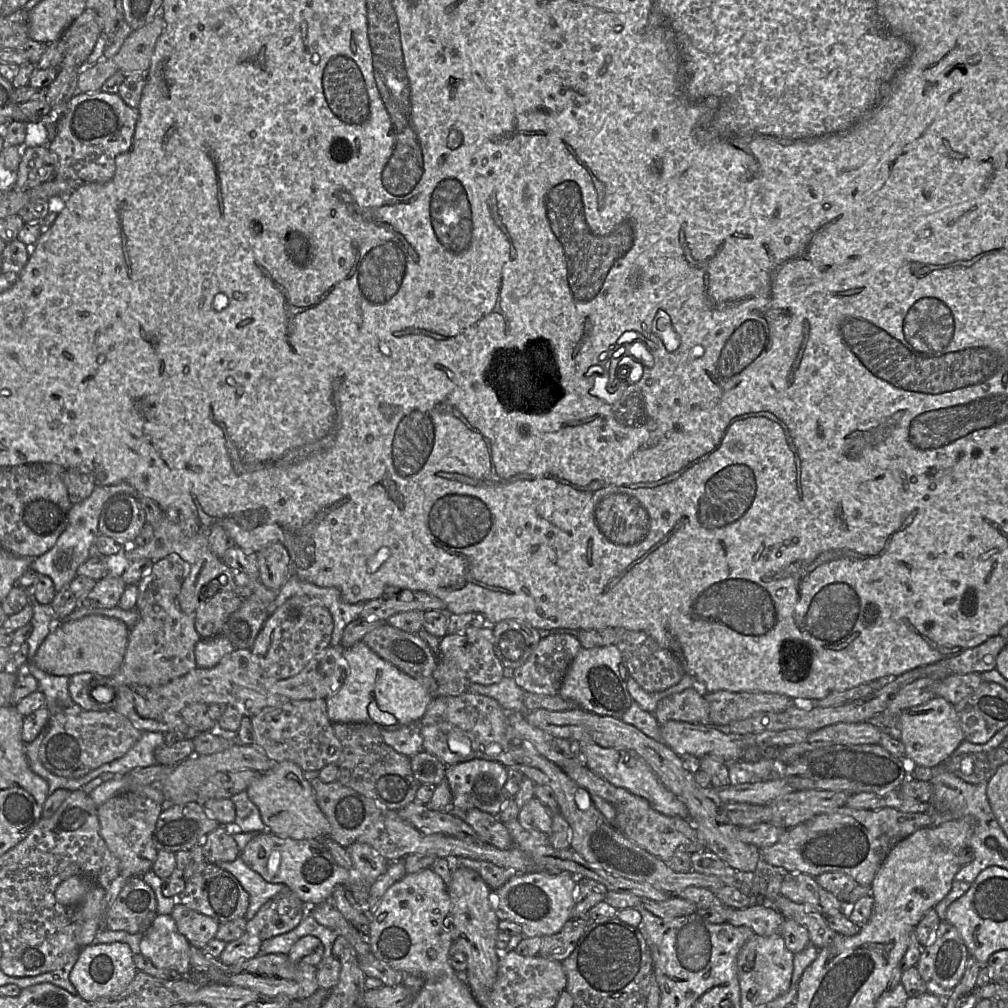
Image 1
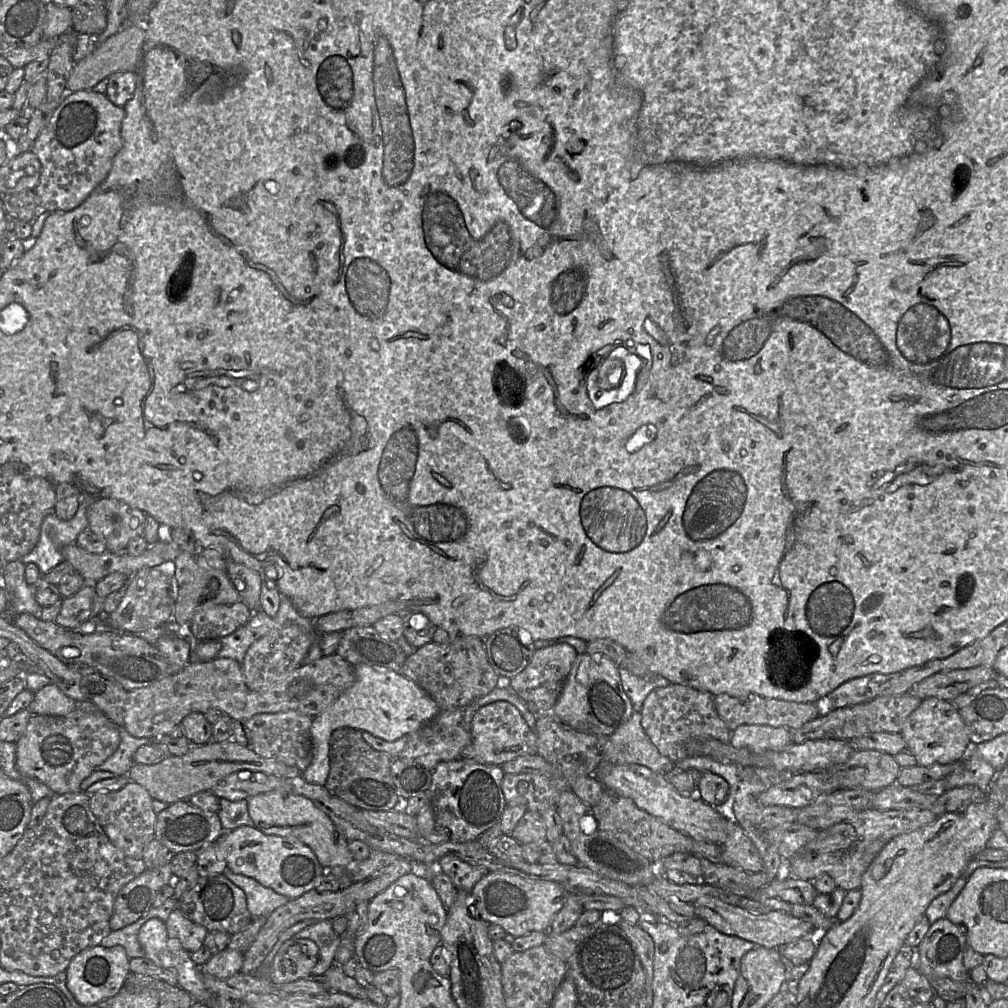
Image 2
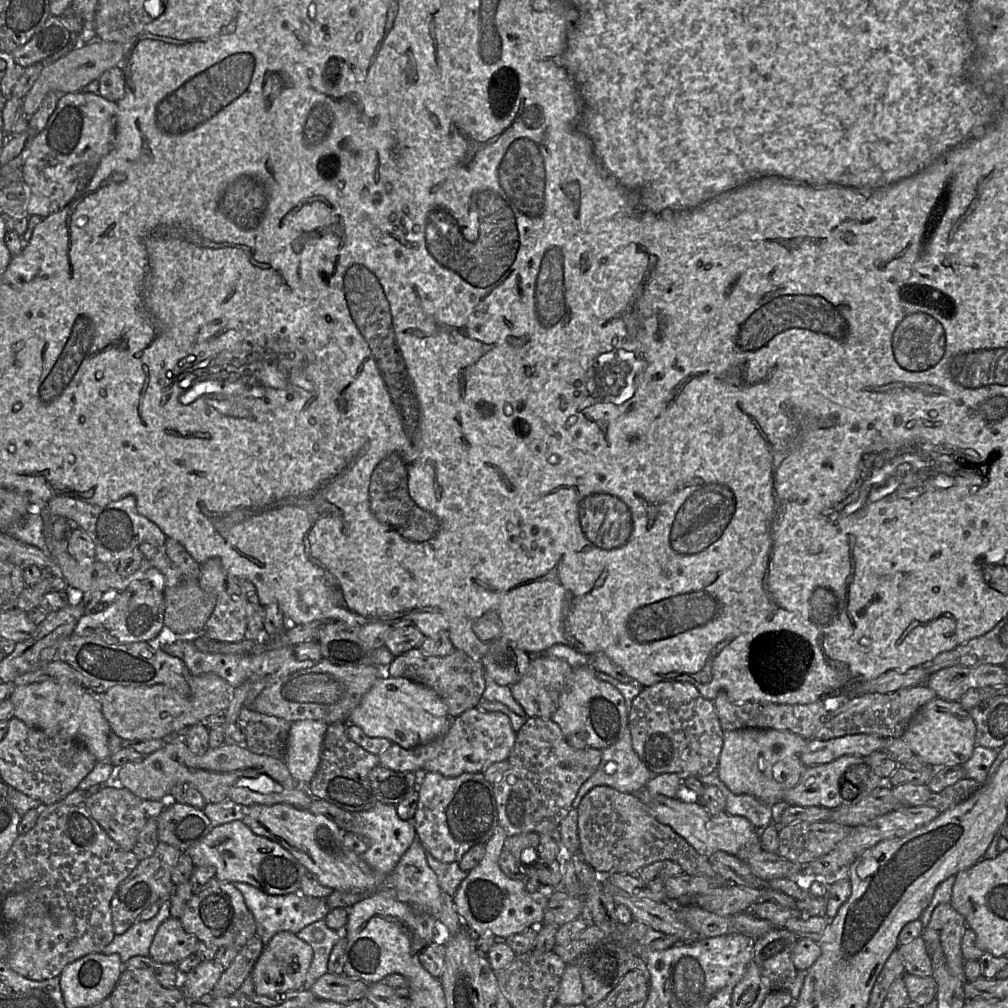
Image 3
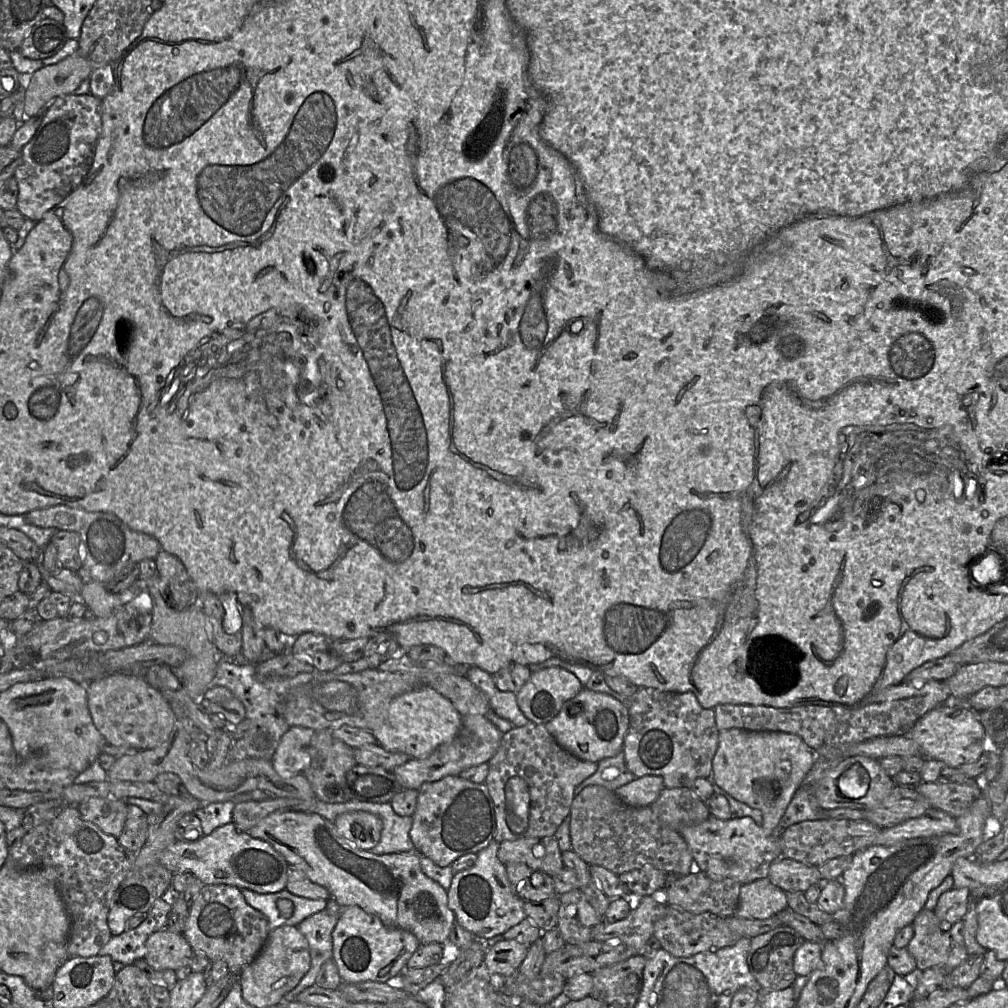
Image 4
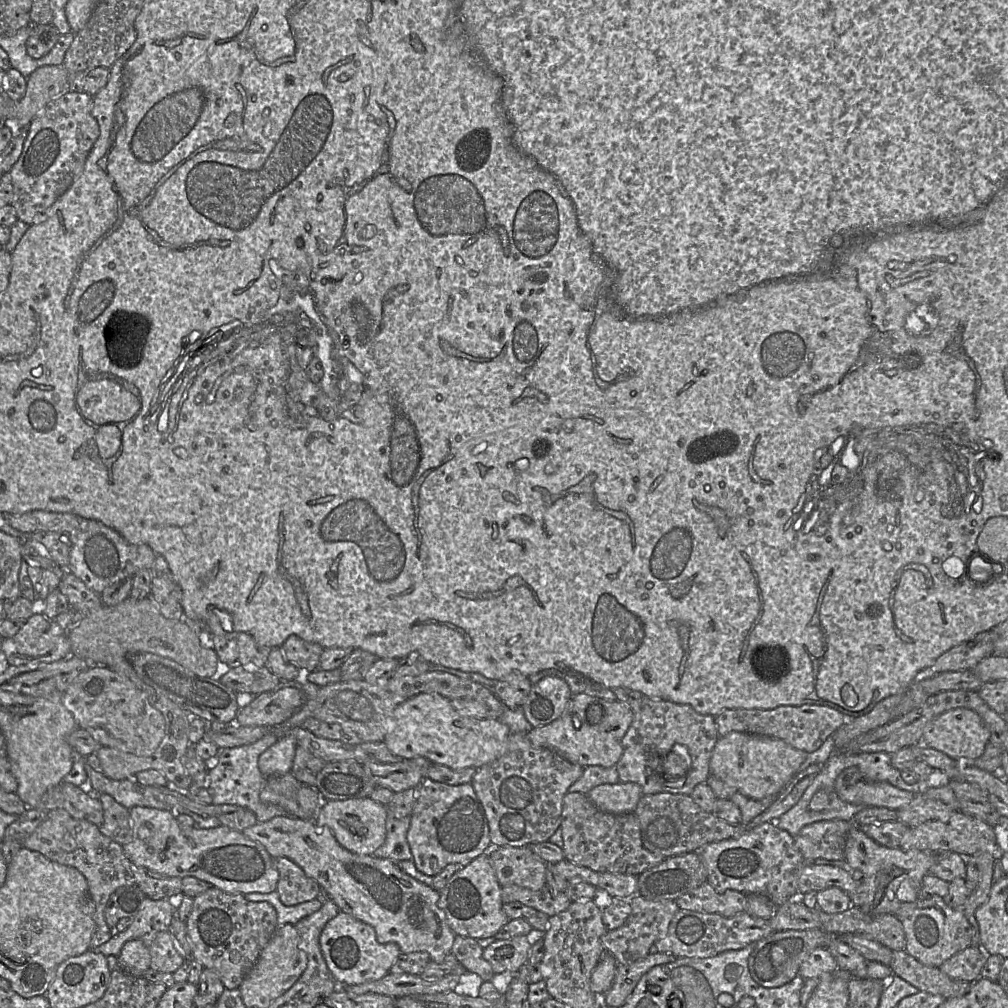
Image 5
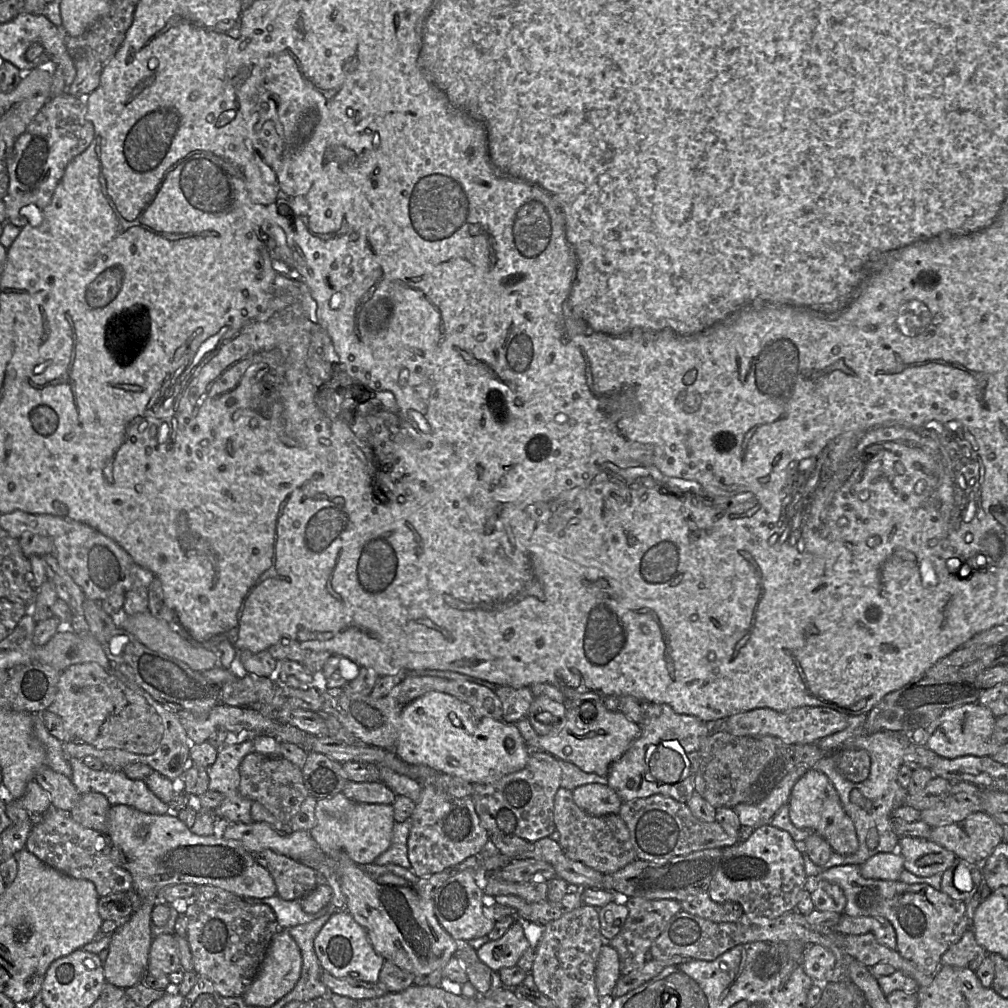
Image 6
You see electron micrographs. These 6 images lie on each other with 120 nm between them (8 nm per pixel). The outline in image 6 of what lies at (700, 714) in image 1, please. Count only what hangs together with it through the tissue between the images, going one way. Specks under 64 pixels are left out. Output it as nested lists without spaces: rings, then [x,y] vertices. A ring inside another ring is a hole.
[[[649,703],[644,719],[637,724],[641,728],[640,734],[627,751],[611,765],[607,786],[613,789],[623,802],[661,794],[686,803],[695,792],[695,776],[701,764],[701,747],[711,734],[707,724],[695,716],[679,714],[671,706],[658,703]],[[671,740],[677,740],[680,743],[689,759],[684,760],[685,769],[680,780],[674,784],[648,781],[645,776],[650,772],[649,760],[652,754],[658,745],[665,746],[662,744],[663,741]]]

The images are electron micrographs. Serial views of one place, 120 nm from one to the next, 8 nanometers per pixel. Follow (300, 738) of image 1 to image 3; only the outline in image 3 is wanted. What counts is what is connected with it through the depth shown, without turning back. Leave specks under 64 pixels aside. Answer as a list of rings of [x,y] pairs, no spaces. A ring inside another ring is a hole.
[[[244,707],[239,724],[246,733],[246,747],[252,753],[284,759],[291,722]]]

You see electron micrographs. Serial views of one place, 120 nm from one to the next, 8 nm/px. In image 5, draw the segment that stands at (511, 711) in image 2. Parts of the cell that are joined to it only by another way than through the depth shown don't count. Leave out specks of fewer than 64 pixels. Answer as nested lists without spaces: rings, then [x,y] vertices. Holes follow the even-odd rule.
[[[424,758],[400,759],[395,763],[361,763],[366,774],[377,787],[386,787],[393,793],[417,789],[433,762]]]

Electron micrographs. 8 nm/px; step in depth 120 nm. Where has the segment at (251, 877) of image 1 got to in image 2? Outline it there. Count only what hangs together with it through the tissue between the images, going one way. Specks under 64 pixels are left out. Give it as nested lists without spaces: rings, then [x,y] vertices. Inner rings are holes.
[[[227,867],[223,874],[244,891],[247,908],[253,919],[262,916],[267,917],[289,901],[288,897],[261,885],[253,878],[241,874],[234,874]]]

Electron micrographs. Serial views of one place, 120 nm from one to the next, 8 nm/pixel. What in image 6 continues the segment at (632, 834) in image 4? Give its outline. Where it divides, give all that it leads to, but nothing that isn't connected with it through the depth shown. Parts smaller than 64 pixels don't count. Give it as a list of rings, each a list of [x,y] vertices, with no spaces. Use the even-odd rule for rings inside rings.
[[[560,787],[554,797],[553,818],[559,834],[558,844],[567,858],[583,863],[603,875],[612,874],[635,861],[636,853],[625,822],[618,815],[592,816],[581,810],[573,801],[572,792]]]

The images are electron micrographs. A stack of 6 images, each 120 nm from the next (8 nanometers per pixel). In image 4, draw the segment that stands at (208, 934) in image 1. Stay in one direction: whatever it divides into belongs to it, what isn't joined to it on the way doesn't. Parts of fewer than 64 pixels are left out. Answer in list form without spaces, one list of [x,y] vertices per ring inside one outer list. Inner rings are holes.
[[[166,927],[149,936],[144,959],[154,969],[176,971],[191,959],[192,951],[182,933]]]

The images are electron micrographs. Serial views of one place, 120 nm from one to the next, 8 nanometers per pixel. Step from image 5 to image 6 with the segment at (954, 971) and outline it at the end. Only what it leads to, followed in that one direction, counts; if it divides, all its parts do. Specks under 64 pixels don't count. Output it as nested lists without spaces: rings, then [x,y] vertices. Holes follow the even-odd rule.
[[[968,928],[961,939],[941,956],[941,965],[968,968],[975,972],[987,955],[977,943],[973,930]]]

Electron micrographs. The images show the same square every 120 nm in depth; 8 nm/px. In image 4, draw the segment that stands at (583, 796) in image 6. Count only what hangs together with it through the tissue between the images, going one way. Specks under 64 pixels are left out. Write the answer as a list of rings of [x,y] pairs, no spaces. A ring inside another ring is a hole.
[[[646,775],[617,788],[614,793],[626,806],[641,808],[655,802],[664,788],[661,776]]]

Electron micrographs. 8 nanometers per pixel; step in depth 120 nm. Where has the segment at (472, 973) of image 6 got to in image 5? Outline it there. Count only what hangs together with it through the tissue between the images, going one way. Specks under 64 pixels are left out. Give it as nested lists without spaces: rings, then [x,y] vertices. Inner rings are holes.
[[[455,935],[450,953],[468,972],[478,974],[486,982],[491,981],[495,973],[491,964],[483,958],[483,951],[476,939]]]

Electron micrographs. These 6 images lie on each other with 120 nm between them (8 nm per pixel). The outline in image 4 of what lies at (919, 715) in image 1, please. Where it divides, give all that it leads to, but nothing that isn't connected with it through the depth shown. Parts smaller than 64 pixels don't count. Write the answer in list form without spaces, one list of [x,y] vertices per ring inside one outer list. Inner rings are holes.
[[[938,705],[922,716],[911,729],[909,736],[920,746],[925,758],[939,760],[952,768],[977,761],[986,751],[987,737],[983,724],[977,717],[978,712],[960,706]]]

